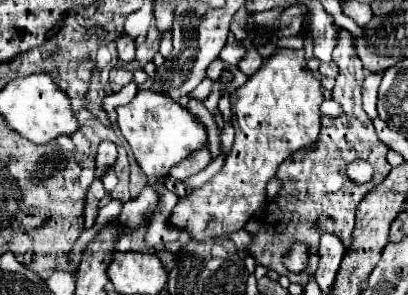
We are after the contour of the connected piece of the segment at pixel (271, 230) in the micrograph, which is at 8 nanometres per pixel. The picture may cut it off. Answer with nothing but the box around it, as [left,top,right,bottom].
[249,28,391,274]

